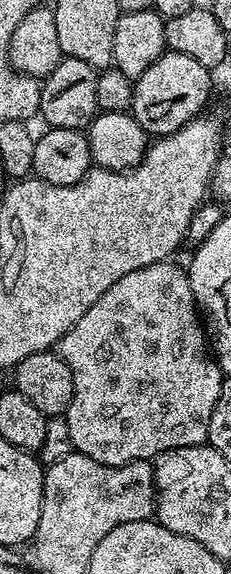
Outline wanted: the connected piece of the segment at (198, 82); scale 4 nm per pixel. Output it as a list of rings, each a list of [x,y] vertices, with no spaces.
[[[167,50],[162,56],[134,81],[135,93],[130,106],[130,113],[135,121],[152,137],[168,136],[181,126],[195,119],[204,111],[207,99],[211,96],[212,73],[201,62],[185,54]]]

